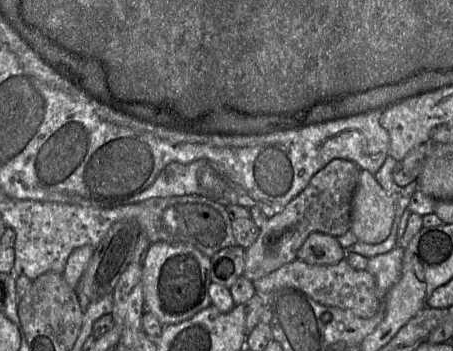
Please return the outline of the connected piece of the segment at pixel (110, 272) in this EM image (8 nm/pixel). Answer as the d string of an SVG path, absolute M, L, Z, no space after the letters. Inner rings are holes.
M135 220L116 222L108 231L102 241L95 247L95 251L86 268L76 292L83 312L91 302L106 296L113 296L115 287L132 260L140 234L139 224Z

